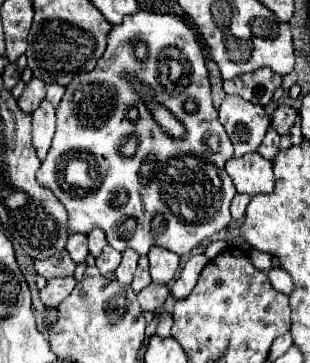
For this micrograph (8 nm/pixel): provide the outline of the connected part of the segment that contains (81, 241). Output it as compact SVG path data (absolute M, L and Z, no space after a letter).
M83 233L71 235L69 241L67 241L67 251L71 253L71 259L73 259L75 263L85 261L85 257L89 255L89 249L87 249L87 235L83 235Z

